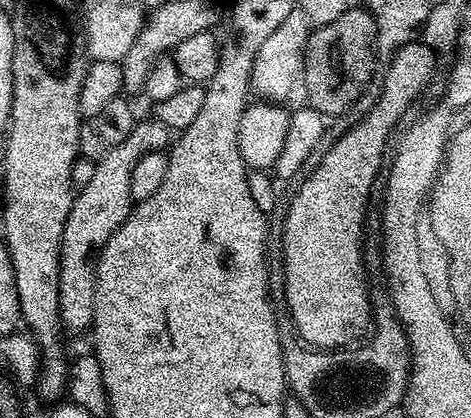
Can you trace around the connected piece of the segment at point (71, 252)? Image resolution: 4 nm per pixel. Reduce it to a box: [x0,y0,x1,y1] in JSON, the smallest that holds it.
[60,120,172,331]

